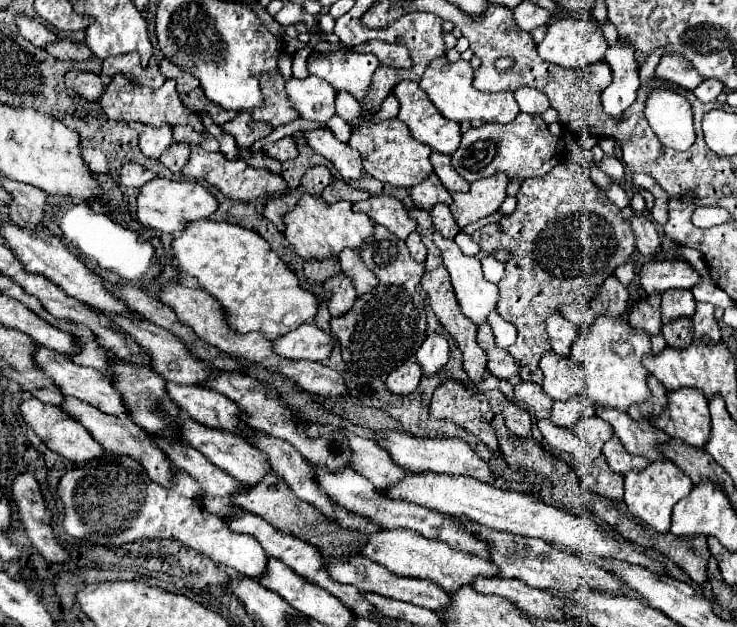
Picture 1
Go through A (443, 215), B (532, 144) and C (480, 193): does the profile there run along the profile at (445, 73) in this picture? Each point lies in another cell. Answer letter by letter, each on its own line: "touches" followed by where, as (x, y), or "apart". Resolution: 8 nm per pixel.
A: apart
B: touches (503, 123)
C: apart

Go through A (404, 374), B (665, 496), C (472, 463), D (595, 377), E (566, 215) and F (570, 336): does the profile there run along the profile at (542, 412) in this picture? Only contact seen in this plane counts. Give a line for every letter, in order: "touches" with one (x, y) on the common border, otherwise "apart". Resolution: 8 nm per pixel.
A: apart
B: apart
C: apart
D: apart
E: touches (531, 381)
F: apart

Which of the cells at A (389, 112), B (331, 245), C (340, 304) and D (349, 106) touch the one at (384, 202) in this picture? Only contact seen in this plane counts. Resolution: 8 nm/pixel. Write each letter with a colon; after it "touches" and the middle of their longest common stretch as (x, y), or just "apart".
A: apart
B: touches (364, 213)
C: apart
D: apart

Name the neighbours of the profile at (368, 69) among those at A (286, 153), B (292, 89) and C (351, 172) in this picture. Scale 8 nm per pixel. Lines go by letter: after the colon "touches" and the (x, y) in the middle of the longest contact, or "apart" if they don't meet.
A: apart
B: touches (325, 80)
C: apart

